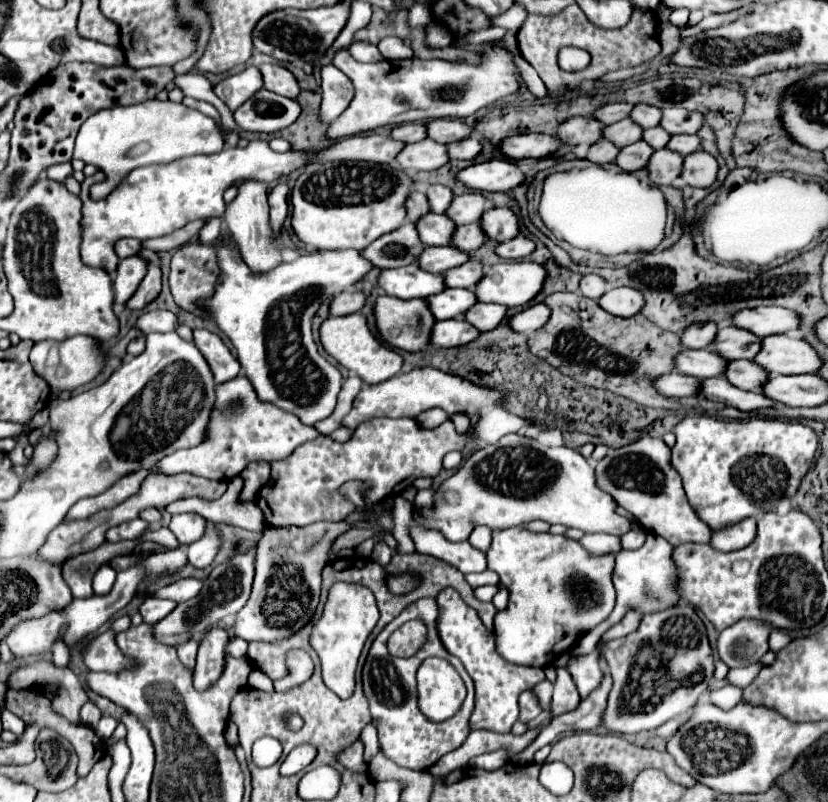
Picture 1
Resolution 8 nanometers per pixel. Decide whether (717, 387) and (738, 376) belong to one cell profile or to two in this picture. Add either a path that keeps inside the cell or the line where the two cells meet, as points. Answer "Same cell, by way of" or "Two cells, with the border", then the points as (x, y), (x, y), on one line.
Two cells, with the border (723, 375), (724, 379), (727, 379), (731, 384), (733, 384), (733, 386), (736, 386), (741, 390), (760, 392)

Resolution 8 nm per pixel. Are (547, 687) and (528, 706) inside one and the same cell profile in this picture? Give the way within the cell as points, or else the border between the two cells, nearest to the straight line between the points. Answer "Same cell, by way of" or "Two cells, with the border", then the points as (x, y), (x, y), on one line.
Two cells, with the border (532, 690), (534, 692), (534, 695), (536, 696), (536, 699), (538, 699), (538, 701), (540, 702), (540, 707), (542, 707), (544, 711)

